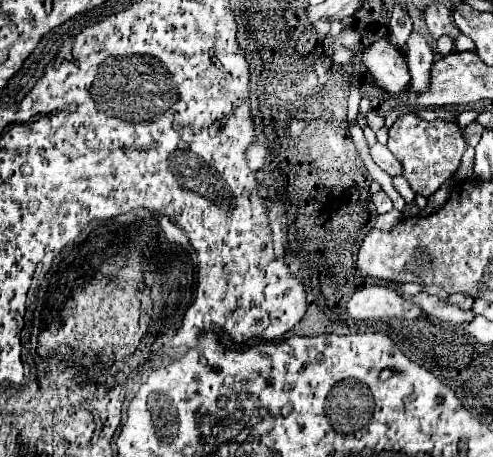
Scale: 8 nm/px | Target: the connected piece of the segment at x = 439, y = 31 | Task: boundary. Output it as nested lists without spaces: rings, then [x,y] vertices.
[[[432,1],[426,7],[426,25],[430,31],[430,37],[440,37],[440,35],[450,35],[452,39],[460,37],[458,27],[454,27],[454,21],[450,19],[450,7],[446,7],[440,1]]]

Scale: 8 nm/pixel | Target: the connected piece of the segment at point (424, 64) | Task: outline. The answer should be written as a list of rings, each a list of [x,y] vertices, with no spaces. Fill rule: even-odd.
[[[412,29],[408,47],[404,51],[410,75],[412,75],[412,89],[414,91],[424,91],[428,87],[428,73],[430,73],[430,63],[434,61],[434,51],[426,39],[426,35],[418,33]]]

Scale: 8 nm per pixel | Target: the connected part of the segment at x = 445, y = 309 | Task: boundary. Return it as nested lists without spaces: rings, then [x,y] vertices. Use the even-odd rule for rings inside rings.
[[[418,293],[418,295],[412,295],[410,301],[414,305],[418,305],[424,313],[428,315],[434,315],[442,321],[452,321],[452,323],[464,323],[466,319],[472,319],[474,313],[472,311],[462,311],[458,309],[456,305],[436,297],[436,295],[428,295],[428,293]]]

